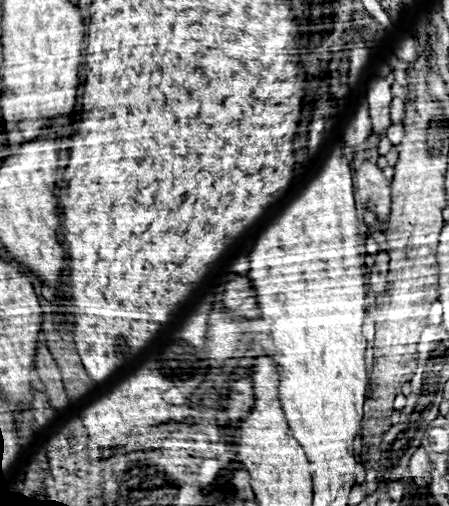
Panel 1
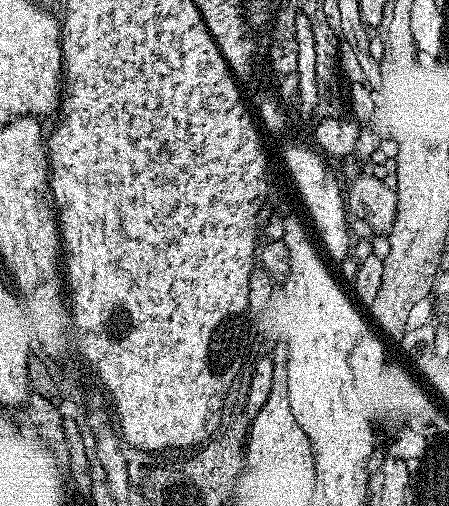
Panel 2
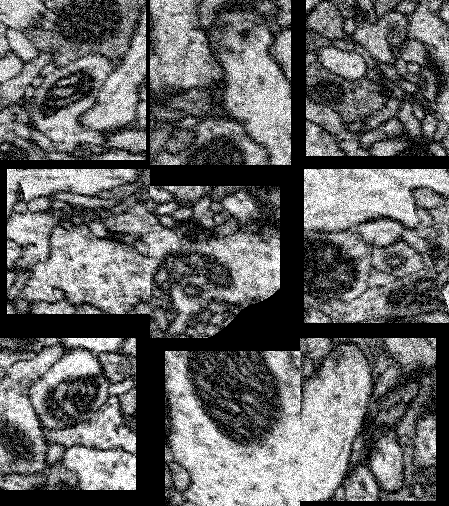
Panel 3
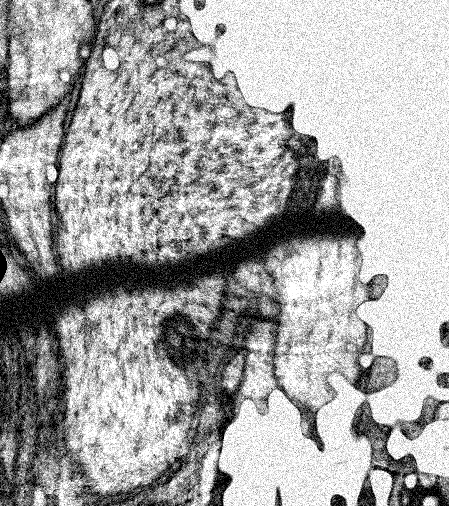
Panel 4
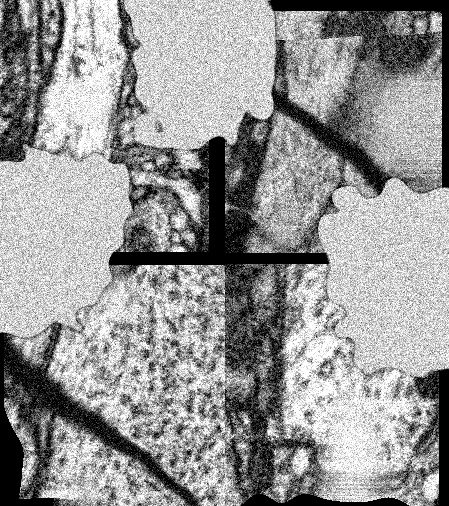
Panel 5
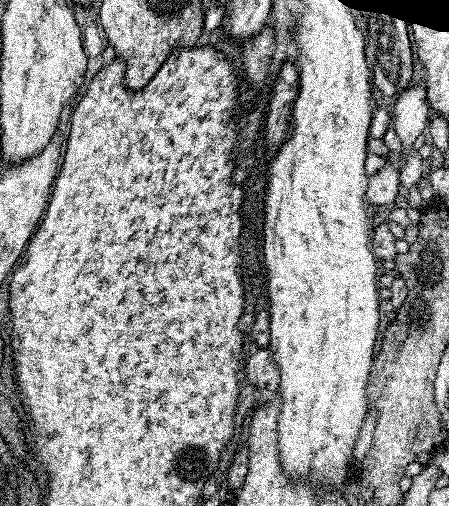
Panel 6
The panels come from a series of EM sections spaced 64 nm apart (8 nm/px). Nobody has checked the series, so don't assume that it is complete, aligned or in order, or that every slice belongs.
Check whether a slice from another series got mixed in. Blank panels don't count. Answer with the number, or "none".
3

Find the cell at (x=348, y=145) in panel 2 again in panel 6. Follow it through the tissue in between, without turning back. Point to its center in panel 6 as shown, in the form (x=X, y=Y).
(x=384, y=186)

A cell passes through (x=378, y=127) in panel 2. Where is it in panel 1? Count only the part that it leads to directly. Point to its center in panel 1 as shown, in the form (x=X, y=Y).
(x=398, y=106)

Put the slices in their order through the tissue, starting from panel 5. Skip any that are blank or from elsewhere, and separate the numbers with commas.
5, 6, 4, 1, 2

